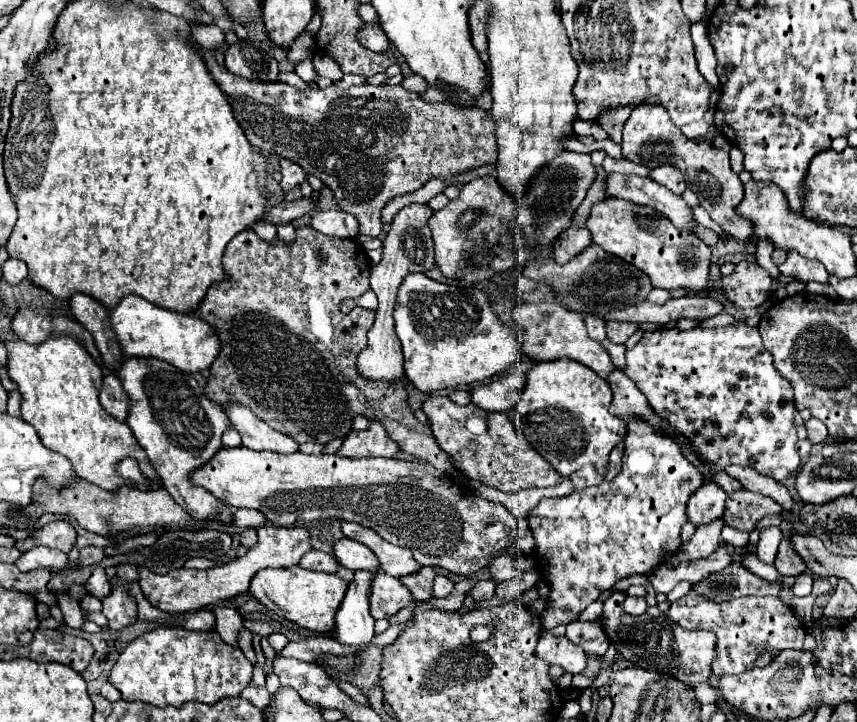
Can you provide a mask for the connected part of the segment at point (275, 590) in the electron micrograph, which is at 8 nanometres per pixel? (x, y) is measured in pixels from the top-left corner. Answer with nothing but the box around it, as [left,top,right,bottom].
[250,565,348,633]

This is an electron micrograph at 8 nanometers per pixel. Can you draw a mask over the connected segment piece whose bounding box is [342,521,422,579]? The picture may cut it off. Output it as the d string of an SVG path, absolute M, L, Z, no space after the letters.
M342 521L342 533L348 539L354 539L358 543L364 543L366 547L370 547L374 551L374 555L378 557L380 569L384 573L390 573L392 577L404 577L404 575L412 575L416 571L420 571L420 563L412 557L412 553L408 549L402 549L398 545L392 545L388 541L384 541L378 533L374 533L368 527L350 523L350 521Z

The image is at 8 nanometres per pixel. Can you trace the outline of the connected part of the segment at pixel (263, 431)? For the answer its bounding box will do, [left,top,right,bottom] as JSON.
[226,403,298,453]

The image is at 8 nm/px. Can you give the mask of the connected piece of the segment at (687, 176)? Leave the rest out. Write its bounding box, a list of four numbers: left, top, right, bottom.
[622,103,752,241]

